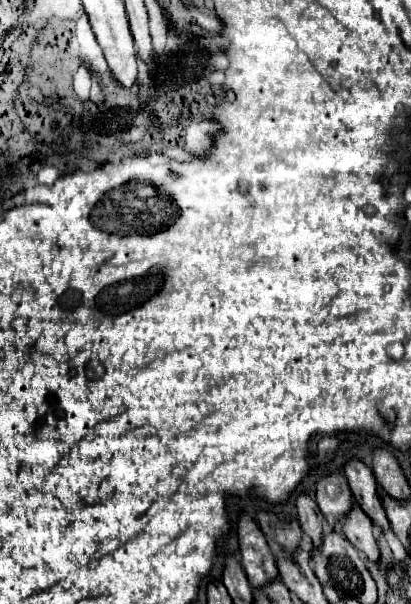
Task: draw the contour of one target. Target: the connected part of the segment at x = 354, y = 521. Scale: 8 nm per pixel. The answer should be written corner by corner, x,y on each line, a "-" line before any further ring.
353,504
349,518
345,518
345,522
341,522
341,532
359,550
361,556
377,562
379,548
377,548
377,540
373,538
373,532
371,532
371,518
365,512
361,512
359,508
361,506

